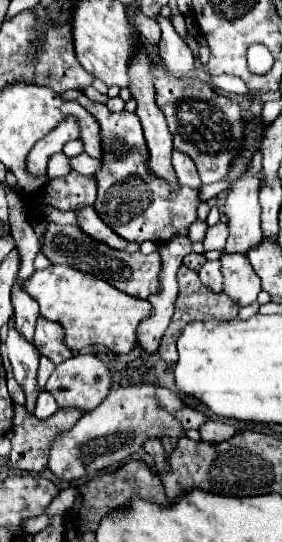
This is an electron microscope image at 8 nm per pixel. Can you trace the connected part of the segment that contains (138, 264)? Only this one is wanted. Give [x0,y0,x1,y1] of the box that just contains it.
[40,221,160,299]

